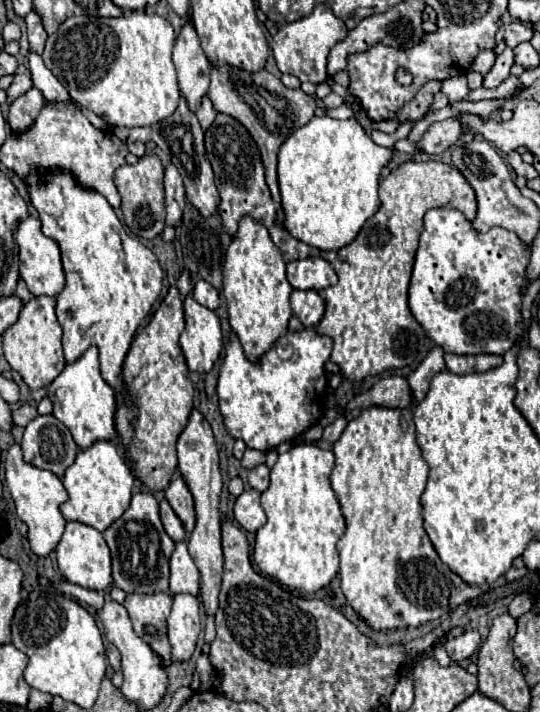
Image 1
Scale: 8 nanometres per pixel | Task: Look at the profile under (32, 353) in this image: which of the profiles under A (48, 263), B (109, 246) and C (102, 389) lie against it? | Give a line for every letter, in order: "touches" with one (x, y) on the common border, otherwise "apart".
A: touches (44, 295)
B: touches (62, 331)
C: touches (57, 374)

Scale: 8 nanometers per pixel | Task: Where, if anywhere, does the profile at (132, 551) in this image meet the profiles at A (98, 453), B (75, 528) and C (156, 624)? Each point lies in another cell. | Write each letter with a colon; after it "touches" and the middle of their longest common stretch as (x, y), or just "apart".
A: touches (122, 512)
B: touches (110, 557)
C: touches (151, 594)

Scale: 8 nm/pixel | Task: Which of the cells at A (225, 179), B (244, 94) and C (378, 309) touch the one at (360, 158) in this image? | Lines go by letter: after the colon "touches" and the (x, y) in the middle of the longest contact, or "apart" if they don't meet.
A: touches (299, 239)
B: touches (278, 152)
C: touches (367, 219)

